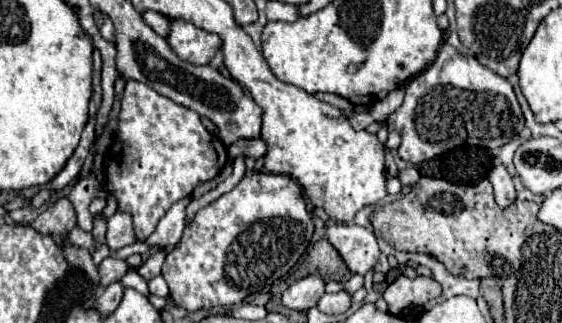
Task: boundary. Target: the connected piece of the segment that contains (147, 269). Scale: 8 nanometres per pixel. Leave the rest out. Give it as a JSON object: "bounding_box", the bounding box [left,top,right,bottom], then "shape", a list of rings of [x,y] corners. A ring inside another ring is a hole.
{"bounding_box":[138,252,166,282],"shape":[[[156,252],[156,254],[152,254],[152,256],[138,268],[138,274],[140,274],[146,282],[150,282],[152,278],[156,278],[156,276],[160,274],[160,268],[162,268],[162,262],[164,262],[164,254],[166,254],[166,252]]]}

